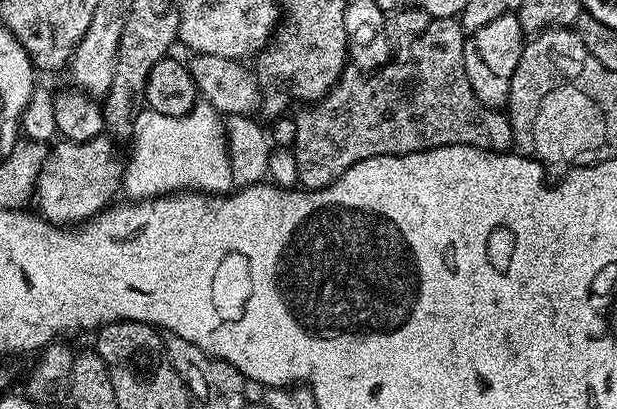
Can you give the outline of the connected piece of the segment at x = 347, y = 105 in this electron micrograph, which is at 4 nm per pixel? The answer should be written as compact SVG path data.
M436 17L430 20L424 35L419 37L412 46L414 54L410 57L410 62L403 69L386 67L377 75L367 75L359 69L350 67L343 72L336 84L334 84L325 97L320 100L307 104L299 113L296 113L294 122L296 123L296 143L292 147L296 167L298 168L298 185L303 189L323 189L331 185L348 167L360 163L364 159L373 157L383 157L384 155L404 155L405 153L419 153L425 149L435 149L436 147L448 147L449 145L471 145L477 149L487 149L493 153L505 153L514 145L514 132L510 126L509 116L505 112L497 109L489 109L472 91L472 83L468 83L468 75L464 71L464 47L466 46L467 34L462 28L461 20L458 17Z

